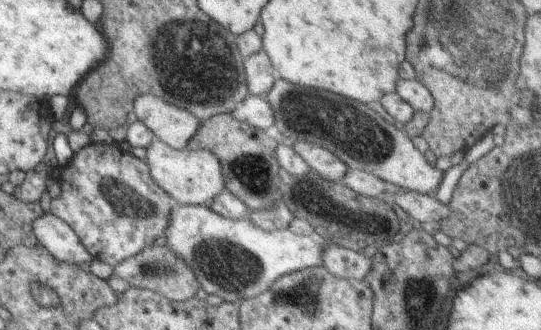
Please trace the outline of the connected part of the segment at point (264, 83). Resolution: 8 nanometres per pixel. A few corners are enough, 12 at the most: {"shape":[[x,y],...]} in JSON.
{"shape":[[262,49],[243,58],[250,95],[265,97],[277,75]]}

